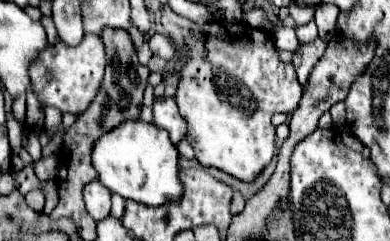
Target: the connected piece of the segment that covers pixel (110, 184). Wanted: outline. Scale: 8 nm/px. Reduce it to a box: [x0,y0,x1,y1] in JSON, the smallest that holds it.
[92,120,184,206]

